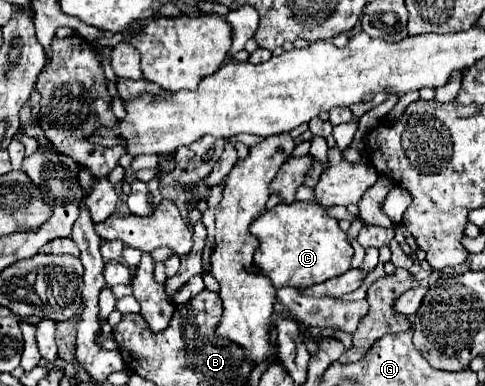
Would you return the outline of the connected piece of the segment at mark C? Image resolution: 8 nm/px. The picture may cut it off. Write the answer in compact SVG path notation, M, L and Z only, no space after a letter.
M297 200L293 204L277 204L249 226L249 234L259 242L253 266L257 266L275 288L307 288L341 276L351 268L353 248L347 242L347 234L317 202Z

